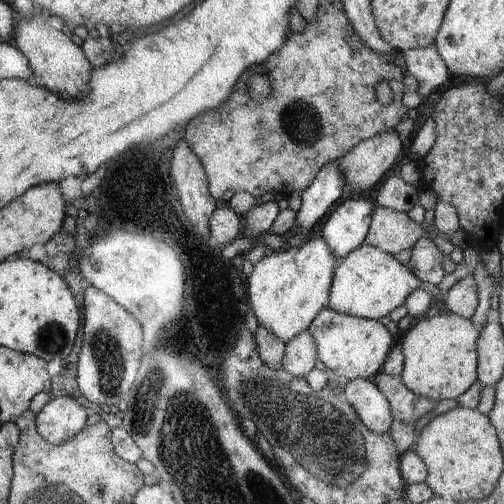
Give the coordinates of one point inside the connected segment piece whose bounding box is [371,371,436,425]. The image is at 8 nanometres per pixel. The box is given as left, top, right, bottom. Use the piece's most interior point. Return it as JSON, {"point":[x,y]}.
{"point":[407,407]}

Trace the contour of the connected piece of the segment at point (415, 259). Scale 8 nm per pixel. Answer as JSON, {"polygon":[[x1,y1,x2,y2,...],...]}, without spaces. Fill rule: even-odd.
{"polygon":[[424,234,420,240,411,248,410,270,423,282,440,284,444,278,442,267,442,256,444,255,434,243,432,235]]}

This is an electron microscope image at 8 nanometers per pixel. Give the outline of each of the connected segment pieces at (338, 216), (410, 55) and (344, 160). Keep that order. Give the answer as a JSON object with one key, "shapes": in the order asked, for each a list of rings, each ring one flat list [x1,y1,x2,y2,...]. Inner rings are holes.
{"shapes":[[[350,198,324,218,321,236,338,261,365,242,373,210,366,198]],[[435,45,405,50,402,56,407,64,407,74,412,74,418,81,417,93,423,100,448,82,451,74]],[[394,130,359,142,337,160,337,166,352,190,370,192,394,166,400,152,402,142]]]}

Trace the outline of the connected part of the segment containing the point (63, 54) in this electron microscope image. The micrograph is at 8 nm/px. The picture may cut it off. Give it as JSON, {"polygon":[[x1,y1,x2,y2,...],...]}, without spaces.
{"polygon":[[39,11,32,17,21,19,15,26,12,42,29,60,34,77,33,81,29,82,31,85,44,87,62,98,76,98,86,94,90,76,95,68,81,47,62,31,48,27,48,15,45,12]]}

